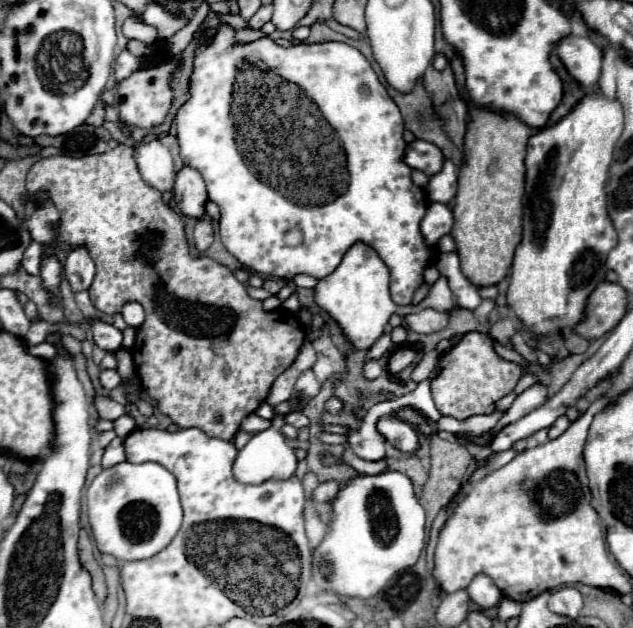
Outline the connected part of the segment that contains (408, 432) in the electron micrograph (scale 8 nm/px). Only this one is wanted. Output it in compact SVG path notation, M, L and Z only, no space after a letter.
M386 415L386 417L378 419L376 429L390 445L400 449L402 453L414 453L418 449L418 435L404 421L398 421L398 419Z

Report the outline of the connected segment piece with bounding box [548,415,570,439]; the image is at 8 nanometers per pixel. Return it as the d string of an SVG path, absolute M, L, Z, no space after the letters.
M560 415L560 417L552 423L552 427L550 427L550 431L548 431L548 437L550 437L550 439L556 439L558 435L562 435L562 433L568 429L568 425L570 425L568 417L566 417L566 415Z

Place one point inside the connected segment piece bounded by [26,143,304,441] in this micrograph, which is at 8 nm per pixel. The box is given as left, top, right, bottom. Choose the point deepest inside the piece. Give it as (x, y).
(207, 354)

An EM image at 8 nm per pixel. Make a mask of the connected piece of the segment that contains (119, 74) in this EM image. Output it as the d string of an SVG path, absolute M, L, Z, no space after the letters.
M122 51L116 59L116 67L114 67L114 75L116 75L116 81L124 81L128 79L138 67L140 67L140 59L134 57L130 51Z

